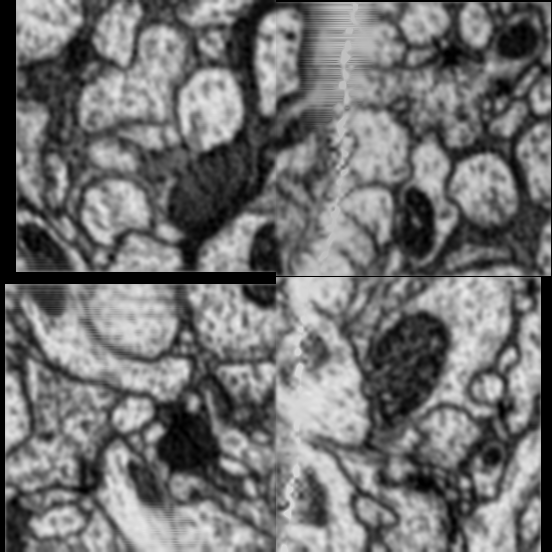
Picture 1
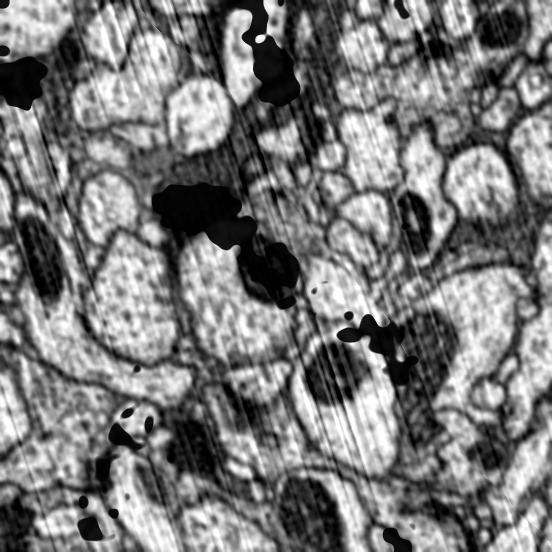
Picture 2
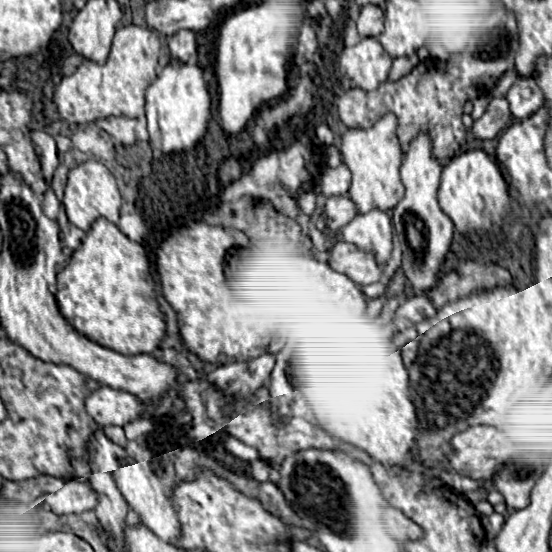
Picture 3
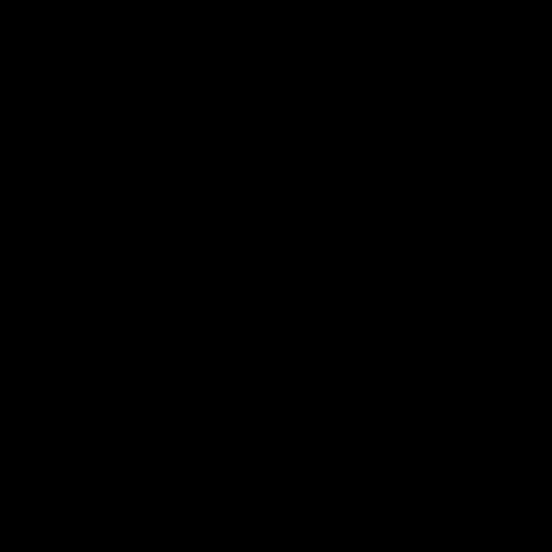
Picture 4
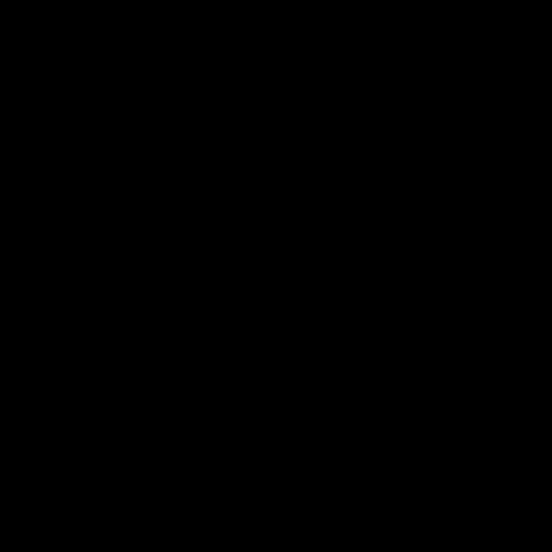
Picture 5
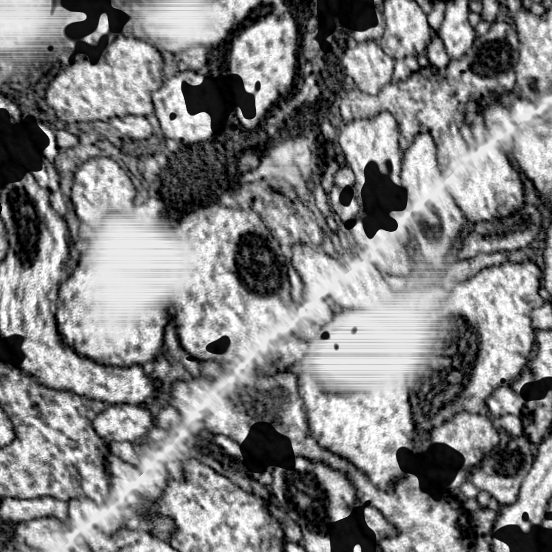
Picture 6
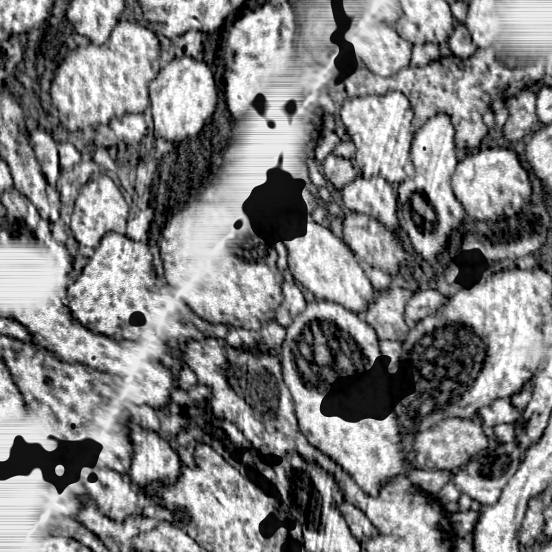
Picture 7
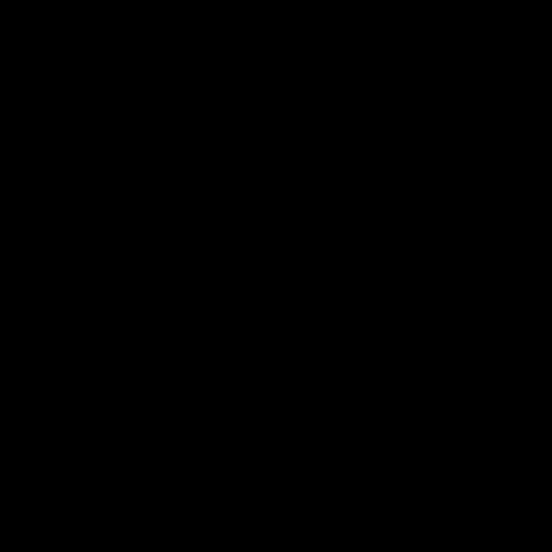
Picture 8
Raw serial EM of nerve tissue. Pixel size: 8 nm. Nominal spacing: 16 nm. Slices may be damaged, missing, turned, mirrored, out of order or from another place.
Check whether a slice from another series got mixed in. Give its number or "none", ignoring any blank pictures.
none

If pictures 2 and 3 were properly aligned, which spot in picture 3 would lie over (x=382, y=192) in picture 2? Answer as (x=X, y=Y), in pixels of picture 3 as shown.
(x=384, y=212)

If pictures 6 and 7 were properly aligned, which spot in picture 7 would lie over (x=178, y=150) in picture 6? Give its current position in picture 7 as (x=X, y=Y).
(x=167, y=153)

